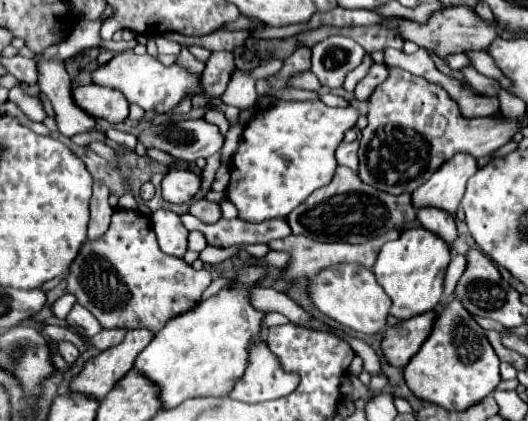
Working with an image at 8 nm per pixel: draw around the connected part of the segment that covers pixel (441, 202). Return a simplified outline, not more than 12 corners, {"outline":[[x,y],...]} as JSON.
{"outline":[[456,154],[412,192],[414,208],[456,214],[472,156]]}

